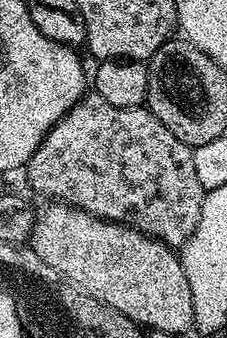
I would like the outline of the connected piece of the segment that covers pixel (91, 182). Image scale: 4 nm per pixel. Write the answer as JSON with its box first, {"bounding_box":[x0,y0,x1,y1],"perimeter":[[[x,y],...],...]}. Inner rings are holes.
{"bounding_box":[26,93,206,249],"perimeter":[[[88,93],[85,94],[84,98],[76,102],[46,133],[42,145],[38,145],[38,149],[34,149],[34,153],[30,157],[26,174],[28,174],[29,185],[38,194],[49,195],[47,197],[49,200],[63,201],[70,207],[77,207],[83,211],[90,212],[91,215],[96,216],[98,219],[109,219],[112,223],[123,223],[124,226],[141,231],[144,235],[150,235],[153,239],[161,239],[167,247],[180,249],[183,248],[185,241],[196,232],[202,201],[206,194],[202,182],[198,181],[192,154],[193,148],[187,147],[182,141],[178,141],[178,137],[174,137],[174,133],[170,133],[170,129],[166,129],[166,125],[162,125],[162,121],[158,121],[158,117],[154,117],[154,113],[148,110],[147,106],[119,107],[118,105],[110,105],[110,101],[106,101],[106,97]]]}

